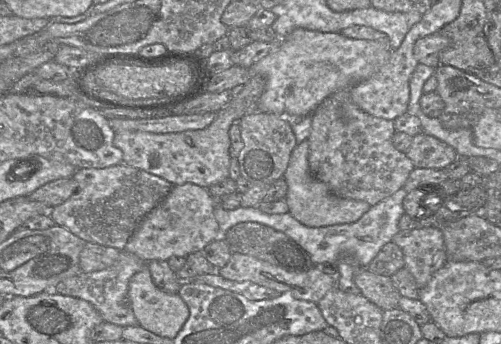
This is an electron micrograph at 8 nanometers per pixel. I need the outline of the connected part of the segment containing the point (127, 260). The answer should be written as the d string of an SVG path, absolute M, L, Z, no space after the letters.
M122 250L122 251L120 251L119 257L116 260L116 262L114 264L112 264L111 266L109 266L108 268L98 270L98 271L93 271L93 272L83 272L83 271L81 271L77 275L63 279L62 281L57 283L51 290L46 290L46 291L51 291L55 294L62 294L62 295L66 295L66 296L77 297L77 298L83 299L83 300L91 303L94 306L94 308L100 313L103 321L111 322L113 324L120 325L122 327L135 326L135 325L138 325L138 321L137 321L137 318L136 318L132 308L131 308L131 301L130 301L130 298L129 298L129 282L130 282L132 276L134 274L136 274L137 272L139 272L145 265L147 265L147 262L145 262L143 259L141 259L137 255L130 253L126 250Z

